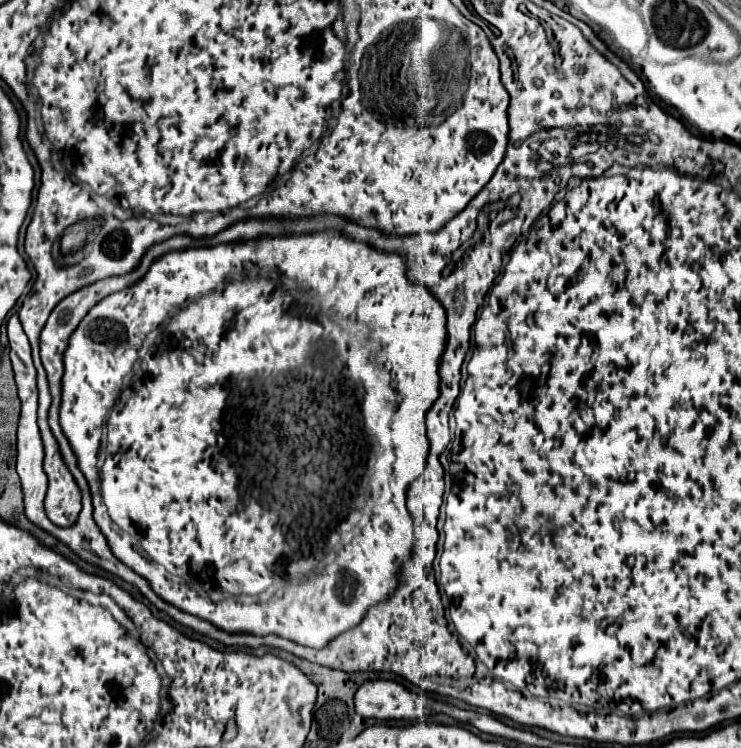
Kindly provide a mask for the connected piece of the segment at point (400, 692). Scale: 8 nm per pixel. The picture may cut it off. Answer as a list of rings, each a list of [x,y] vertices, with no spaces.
[[[366,681],[354,695],[354,709],[364,719],[420,721],[424,699],[396,681]]]

